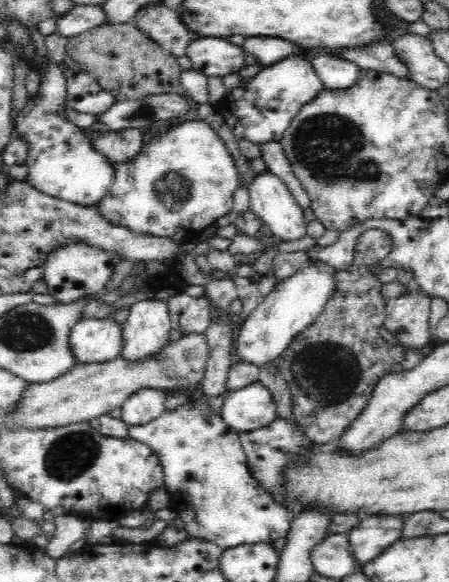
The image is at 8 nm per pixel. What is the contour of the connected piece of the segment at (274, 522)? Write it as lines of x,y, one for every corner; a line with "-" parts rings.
198,395
190,397
173,411
166,410
143,426
127,426
129,437
148,445
161,457
164,486
167,486
170,494
167,507
177,513
177,523
186,530
188,536
214,542
223,549
257,543
271,544
277,538
286,537
294,514
273,502
273,497
253,479
240,444
240,433
207,408
209,406
205,397

